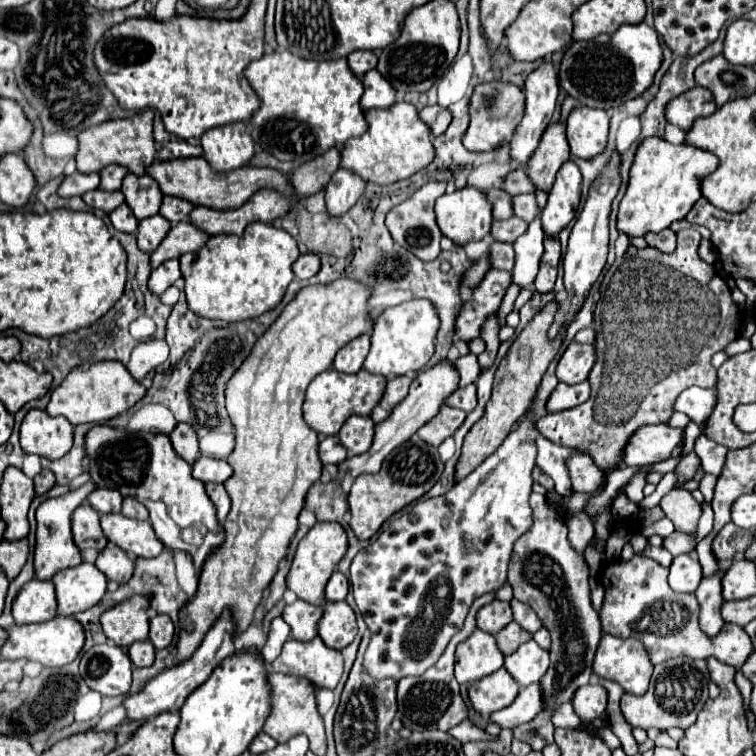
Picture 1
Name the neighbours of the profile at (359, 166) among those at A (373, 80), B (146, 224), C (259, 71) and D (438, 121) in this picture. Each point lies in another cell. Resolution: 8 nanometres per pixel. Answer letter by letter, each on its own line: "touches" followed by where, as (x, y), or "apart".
A: touches (380, 108)
B: apart
C: touches (359, 135)
D: touches (424, 122)

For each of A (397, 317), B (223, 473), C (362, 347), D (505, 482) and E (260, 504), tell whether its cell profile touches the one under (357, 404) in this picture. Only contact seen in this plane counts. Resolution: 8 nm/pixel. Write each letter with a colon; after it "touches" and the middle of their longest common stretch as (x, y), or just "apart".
A: touches (375, 373)
B: apart
C: touches (344, 372)
D: apart
E: touches (304, 400)

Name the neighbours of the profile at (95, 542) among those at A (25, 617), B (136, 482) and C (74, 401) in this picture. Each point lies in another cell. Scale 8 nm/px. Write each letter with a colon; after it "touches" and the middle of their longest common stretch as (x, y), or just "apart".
A: apart
B: apart
C: apart

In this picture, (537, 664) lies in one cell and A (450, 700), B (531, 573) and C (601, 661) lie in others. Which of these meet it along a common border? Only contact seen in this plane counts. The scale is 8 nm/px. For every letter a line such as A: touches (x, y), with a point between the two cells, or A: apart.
A: apart
B: touches (548, 666)
C: apart

